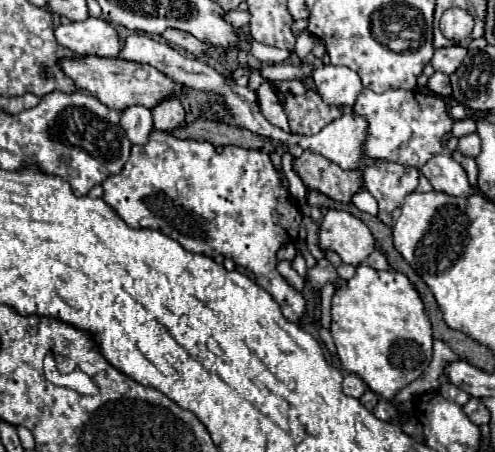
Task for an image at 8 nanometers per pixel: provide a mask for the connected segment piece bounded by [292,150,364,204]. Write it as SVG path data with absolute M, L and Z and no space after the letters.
M304 150L302 156L294 160L292 170L308 190L316 190L340 204L350 204L352 198L364 190L362 168L342 170L338 164L312 150Z

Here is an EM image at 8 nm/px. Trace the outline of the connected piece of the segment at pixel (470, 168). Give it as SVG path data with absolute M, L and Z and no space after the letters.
M458 150L456 152L452 152L452 158L466 170L466 174L468 174L468 180L470 180L470 184L476 188L476 176L478 176L478 168L476 168L476 162L470 158L470 156L464 156L464 154L460 154Z

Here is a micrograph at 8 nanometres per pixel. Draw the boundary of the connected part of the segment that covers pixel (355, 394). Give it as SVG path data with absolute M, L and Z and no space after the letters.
M346 374L344 382L342 382L342 388L344 388L344 394L352 396L352 398L360 398L364 394L364 390L366 390L364 382L356 374Z

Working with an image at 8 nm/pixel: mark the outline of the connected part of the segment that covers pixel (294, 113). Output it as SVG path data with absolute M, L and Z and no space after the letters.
M308 90L302 96L286 94L284 104L286 104L288 124L290 124L292 132L300 134L300 136L318 134L326 124L330 124L342 116L340 106L326 104L314 90Z

